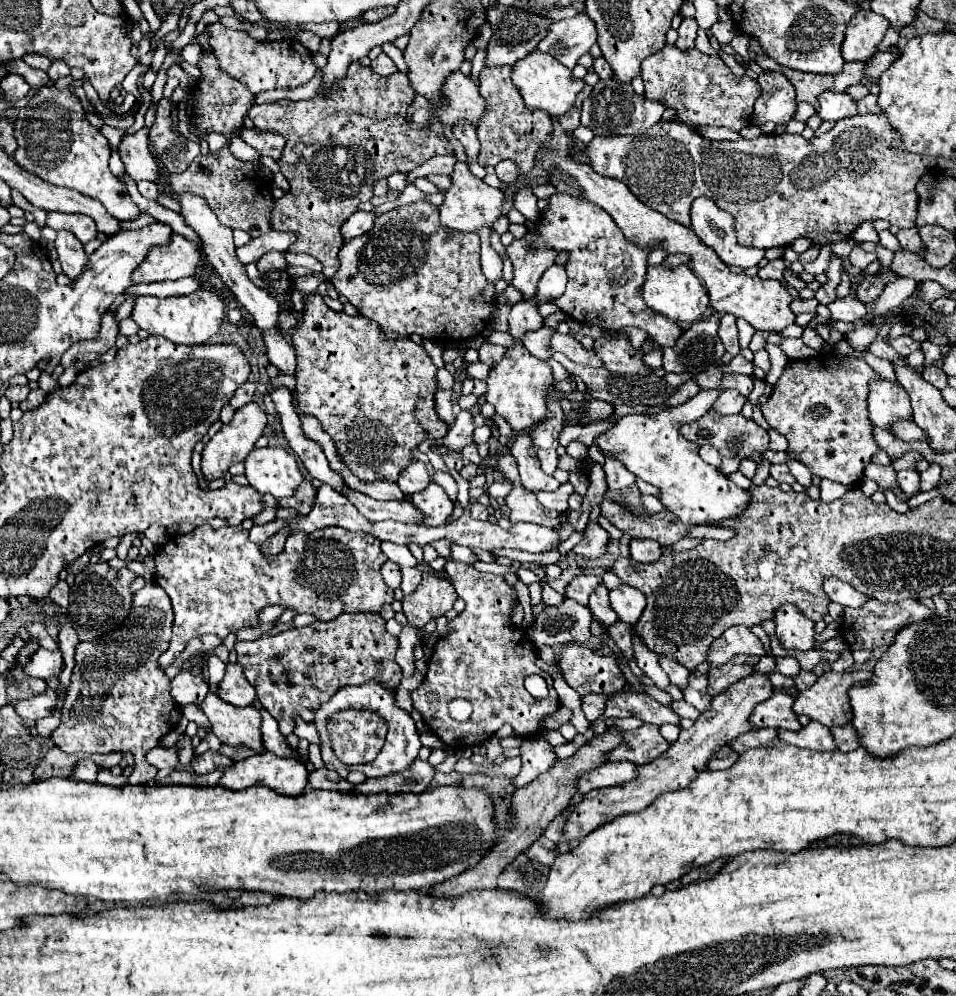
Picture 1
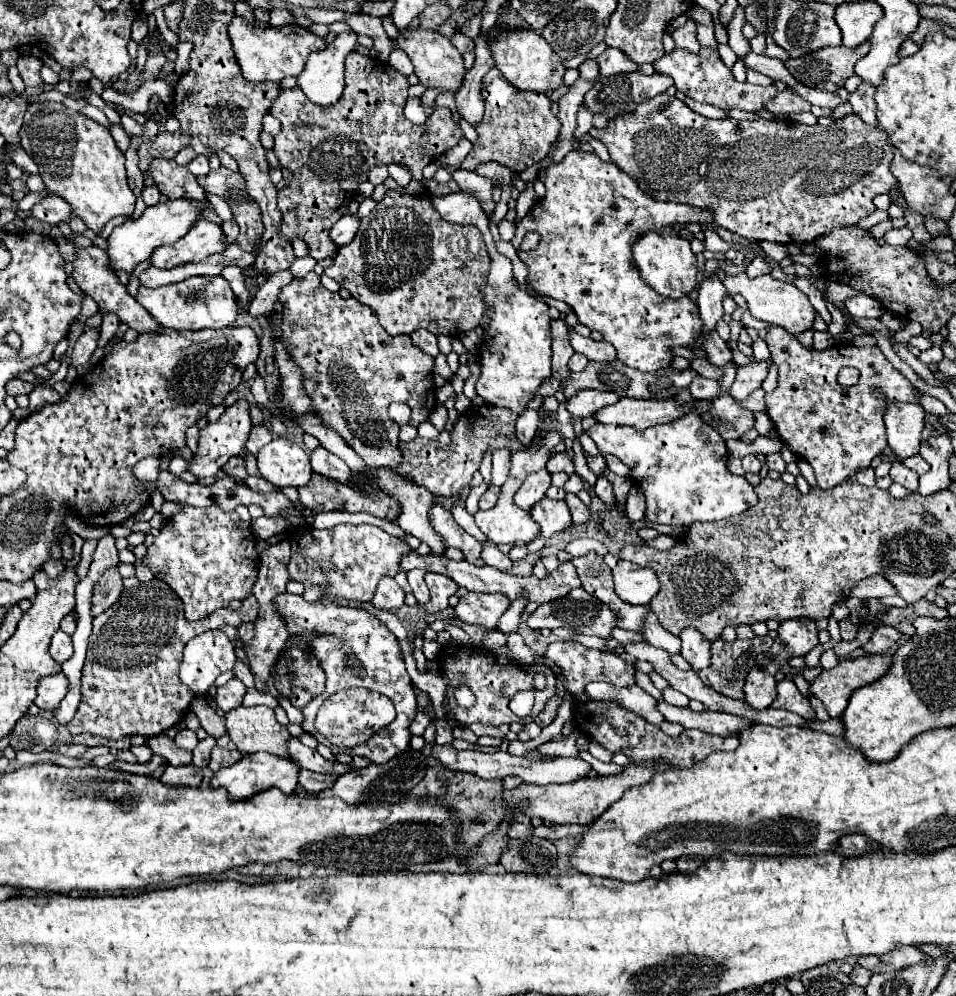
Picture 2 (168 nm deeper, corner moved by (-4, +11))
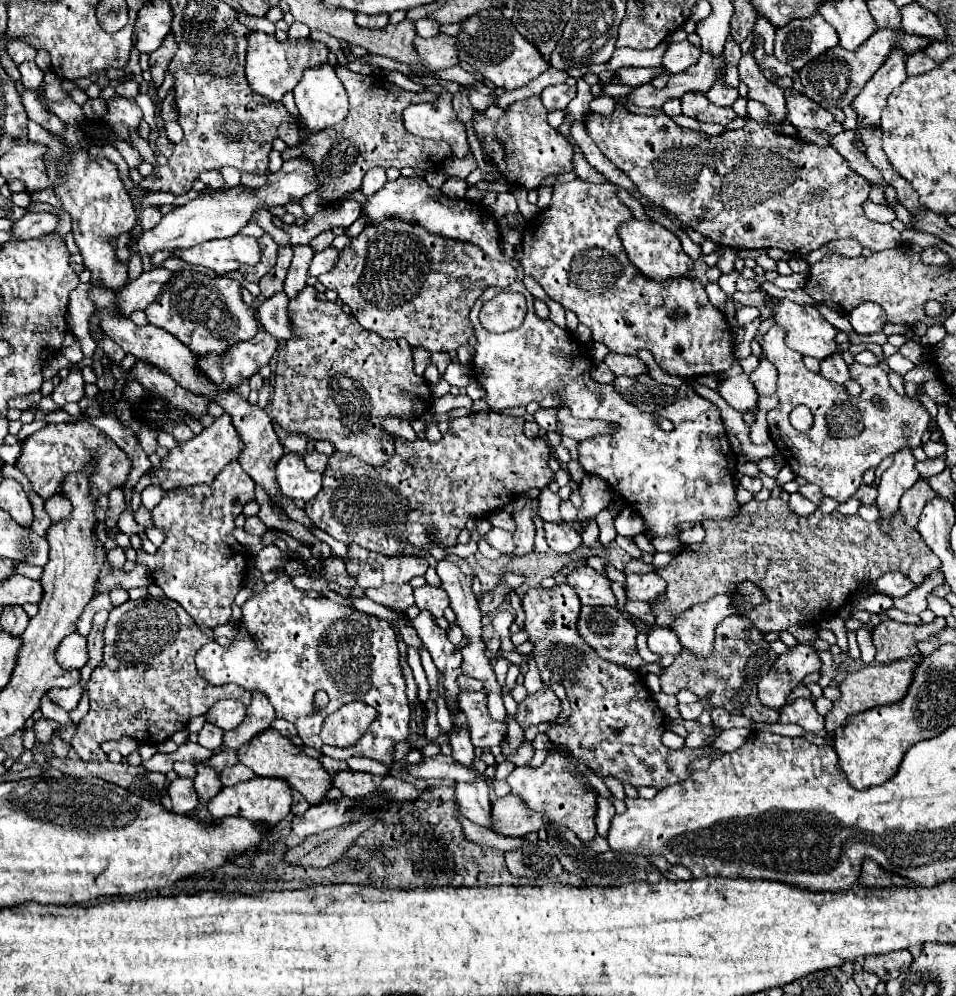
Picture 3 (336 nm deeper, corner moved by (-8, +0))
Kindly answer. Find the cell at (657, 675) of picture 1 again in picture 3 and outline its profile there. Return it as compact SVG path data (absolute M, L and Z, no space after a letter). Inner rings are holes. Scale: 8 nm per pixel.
M590 565L572 569L568 573L568 585L572 585L582 601L582 605L598 605L598 607L616 607L616 597L610 589L610 581L600 575Z

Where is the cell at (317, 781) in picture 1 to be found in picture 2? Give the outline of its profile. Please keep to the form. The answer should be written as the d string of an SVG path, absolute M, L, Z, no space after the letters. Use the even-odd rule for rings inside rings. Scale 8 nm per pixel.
M300 770L300 774L298 774L298 786L304 792L318 794L318 792L330 788L336 778L338 776L328 776L328 774L316 774L316 772L310 772L310 770Z

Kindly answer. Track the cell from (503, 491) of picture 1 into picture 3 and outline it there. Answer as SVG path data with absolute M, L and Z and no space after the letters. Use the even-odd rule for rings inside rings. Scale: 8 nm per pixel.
M492 527L492 529L484 535L484 539L486 539L492 547L496 547L500 553L506 553L506 555L510 555L510 553L516 549L514 539L512 539L512 533L510 533L510 531L504 531L504 529Z

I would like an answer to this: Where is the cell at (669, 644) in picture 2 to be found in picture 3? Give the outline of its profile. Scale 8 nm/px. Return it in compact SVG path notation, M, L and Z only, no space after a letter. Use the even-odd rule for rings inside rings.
M626 601L626 611L632 613L634 617L638 617L640 621L644 621L648 625L648 629L652 631L654 629L654 615L650 611L650 605L648 603L638 603L638 601Z

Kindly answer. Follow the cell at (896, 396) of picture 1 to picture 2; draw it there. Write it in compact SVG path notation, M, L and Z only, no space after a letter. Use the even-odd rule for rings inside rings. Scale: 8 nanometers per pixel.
M890 404L886 410L888 446L892 448L896 462L918 454L920 432L924 422L924 410L920 404Z

